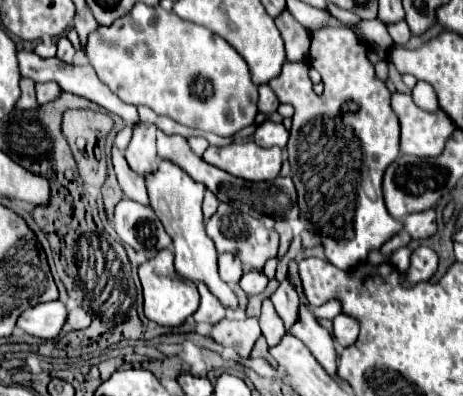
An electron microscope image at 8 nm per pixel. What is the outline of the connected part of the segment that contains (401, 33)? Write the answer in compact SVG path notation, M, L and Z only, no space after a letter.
M397 21L397 23L395 24L387 25L387 31L389 31L391 39L393 39L395 43L399 43L399 45L407 43L407 41L409 41L409 37L411 37L411 31L409 31L409 25L407 25L405 21Z

